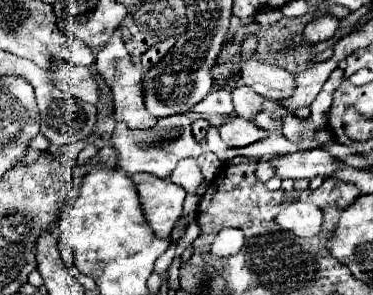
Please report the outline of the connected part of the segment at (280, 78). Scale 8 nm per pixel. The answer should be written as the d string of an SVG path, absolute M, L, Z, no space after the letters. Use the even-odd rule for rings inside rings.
M249 59L241 65L239 79L245 85L253 87L255 93L265 95L273 101L281 101L283 97L289 97L295 87L291 73L275 65L265 65L257 59Z

